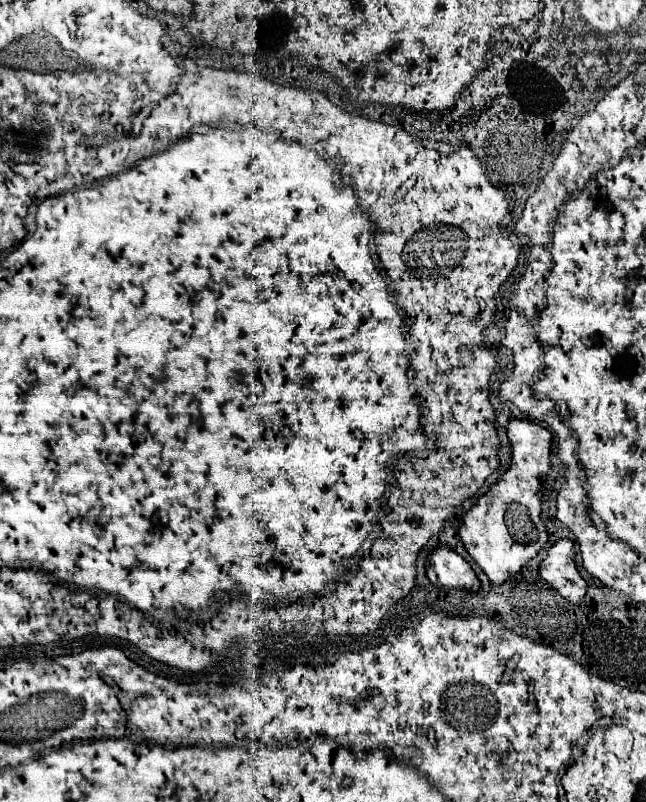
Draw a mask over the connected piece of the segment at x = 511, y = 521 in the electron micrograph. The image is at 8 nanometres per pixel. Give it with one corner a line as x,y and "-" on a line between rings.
512,418
508,438
513,464
484,496
480,496
476,506
462,516
458,530
468,554
496,586
516,576
522,566
548,544
548,530
540,518
542,496
546,492
540,476
548,476
552,468
552,434
540,424

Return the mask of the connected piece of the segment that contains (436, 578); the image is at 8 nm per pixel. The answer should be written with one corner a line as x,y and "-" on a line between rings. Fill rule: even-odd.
440,546
430,554
426,564
426,576
434,586
468,590
468,592
480,590
480,580
470,568
470,564
446,546

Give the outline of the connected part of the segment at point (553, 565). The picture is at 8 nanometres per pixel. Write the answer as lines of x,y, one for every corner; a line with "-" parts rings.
558,540
548,556
540,564
540,576
556,588
568,602
582,602
588,592
588,582
578,574
574,562
574,544
572,540

